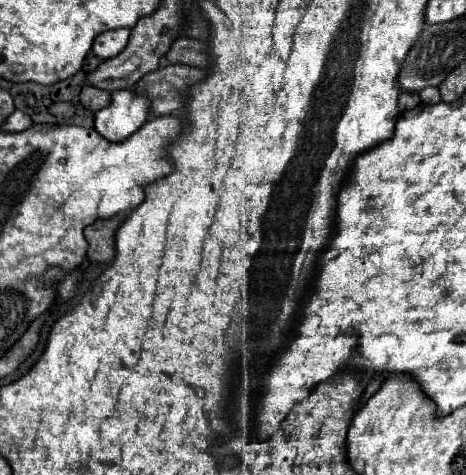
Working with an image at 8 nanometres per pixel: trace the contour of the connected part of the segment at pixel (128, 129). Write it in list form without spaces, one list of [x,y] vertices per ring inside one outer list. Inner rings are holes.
[[[120,89],[112,93],[112,103],[98,111],[94,117],[94,129],[112,143],[122,143],[136,133],[148,119],[148,99],[136,95],[132,89]]]

